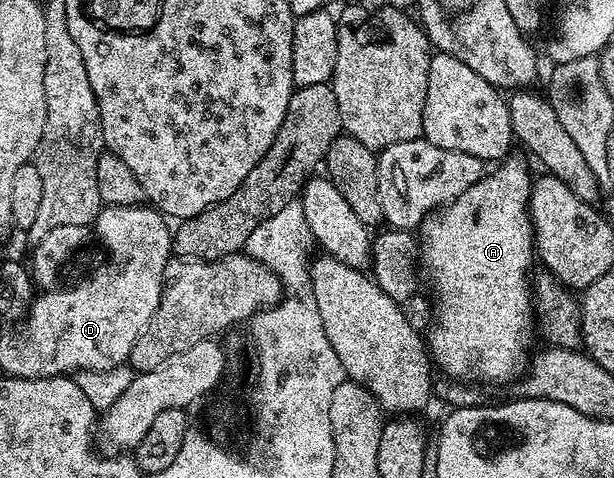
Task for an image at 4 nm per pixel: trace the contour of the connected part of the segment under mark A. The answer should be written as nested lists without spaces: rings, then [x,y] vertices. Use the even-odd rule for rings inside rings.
[[[509,158],[500,166],[482,176],[475,186],[463,190],[459,198],[455,198],[451,203],[446,204],[444,208],[439,208],[432,212],[425,221],[422,222],[419,229],[419,268],[429,279],[429,284],[433,287],[433,312],[437,317],[433,320],[433,325],[427,332],[427,351],[431,357],[432,363],[437,364],[446,372],[448,379],[453,382],[477,382],[473,380],[482,380],[485,384],[501,384],[504,380],[512,381],[524,373],[530,359],[531,351],[529,347],[535,340],[535,313],[533,310],[533,294],[531,291],[531,272],[529,267],[535,264],[535,245],[533,242],[533,222],[529,218],[529,193],[531,191],[531,175],[520,164],[519,161]]]

